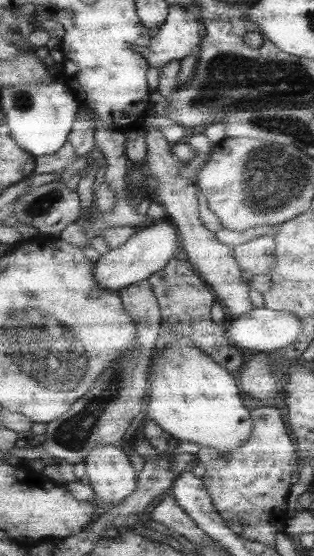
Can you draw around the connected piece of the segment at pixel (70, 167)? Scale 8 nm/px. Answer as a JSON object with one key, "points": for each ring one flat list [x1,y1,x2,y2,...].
{"points":[[67,140,65,148,59,150,57,154,49,154,49,156,39,156,39,158,37,158,35,176,41,176,41,174,57,174,57,176,61,176,63,180,67,180,69,176,73,176,75,172,79,172,81,178,83,178,85,172,89,172,89,168,93,166,93,162,95,162,99,168,109,164,109,160,107,160,107,156,103,154,103,150,95,148,91,154,81,156,79,152,75,152,75,146]]}

